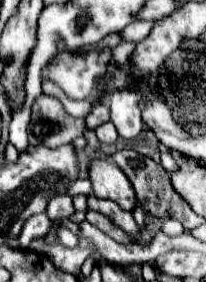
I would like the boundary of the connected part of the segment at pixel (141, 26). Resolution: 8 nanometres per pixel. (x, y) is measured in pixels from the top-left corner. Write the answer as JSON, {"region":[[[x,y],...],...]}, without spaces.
{"region":[[[135,21],[135,23],[129,23],[127,29],[123,31],[123,37],[125,41],[141,41],[149,35],[149,31],[153,29],[153,21]]]}

